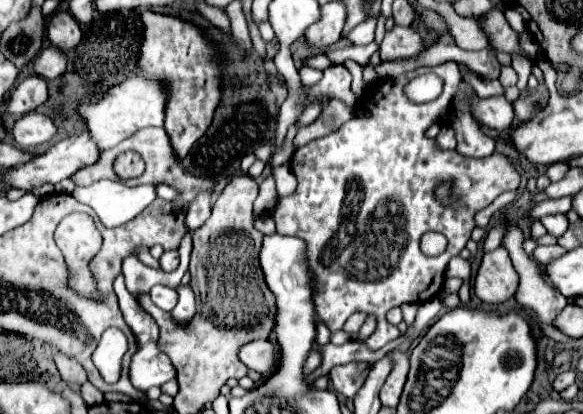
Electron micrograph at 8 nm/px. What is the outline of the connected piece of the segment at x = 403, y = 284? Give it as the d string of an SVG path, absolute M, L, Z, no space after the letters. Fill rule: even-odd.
M454 61L436 67L420 67L394 79L376 81L376 91L364 99L364 109L372 113L372 119L350 119L338 131L296 149L290 167L298 179L298 189L294 195L278 199L272 211L278 233L296 235L308 245L308 267L316 279L314 305L318 317L332 331L340 329L352 313L368 313L376 317L378 329L366 339L371 351L401 335L398 328L386 321L386 313L402 303L424 303L436 297L442 289L442 275L448 261L458 255L470 239L474 215L488 207L500 193L518 189L520 183L520 175L504 155L494 152L483 159L466 159L458 151L440 151L436 143L424 135L430 125L450 121L452 95L458 83L460 71ZM422 73L436 73L444 81L444 91L434 101L418 105L406 97L404 87ZM436 179L456 179L456 203L452 203L452 207L440 207L440 203L432 199ZM428 231L438 231L448 239L446 253L428 257L420 251L420 237Z

